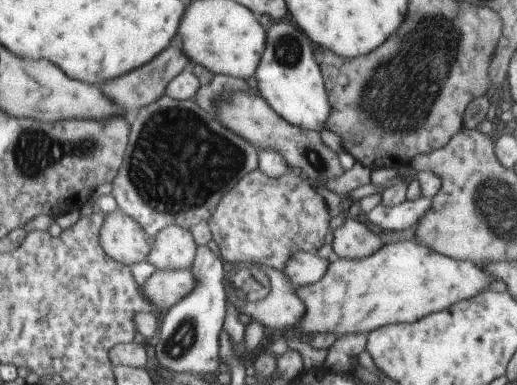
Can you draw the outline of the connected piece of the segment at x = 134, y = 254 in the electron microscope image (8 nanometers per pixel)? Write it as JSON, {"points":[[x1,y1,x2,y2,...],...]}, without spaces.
{"points":[[120,211,106,216,101,244,106,254,125,265,147,263,153,245,137,220]]}

